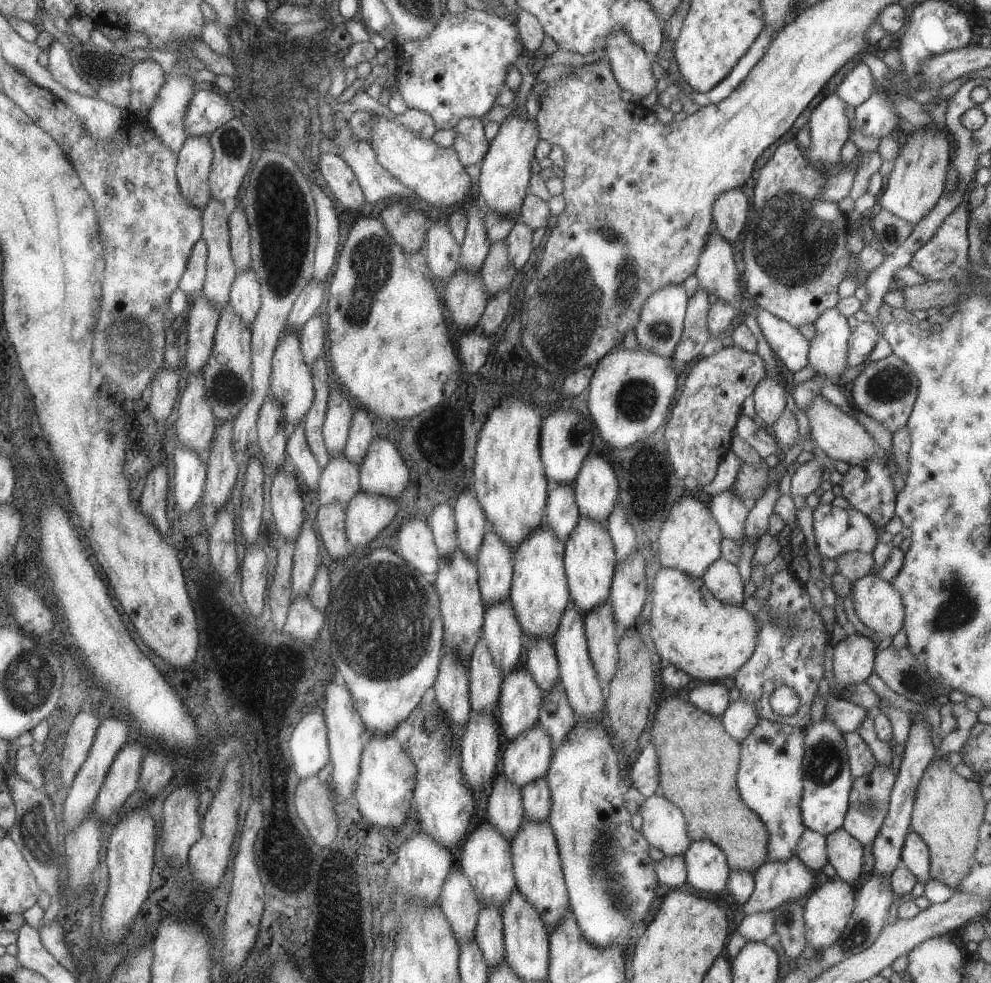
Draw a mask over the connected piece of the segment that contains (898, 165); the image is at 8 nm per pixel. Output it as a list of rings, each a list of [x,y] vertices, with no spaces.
[[[933,123],[925,128],[913,130],[905,138],[904,144],[899,145],[887,184],[883,194],[878,198],[880,206],[896,217],[904,218],[913,226],[935,206],[943,192],[950,159],[949,140],[945,128],[939,128]]]

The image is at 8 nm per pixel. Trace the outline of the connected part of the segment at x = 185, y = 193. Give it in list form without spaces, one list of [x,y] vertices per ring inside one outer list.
[[[187,135],[187,138],[185,138],[181,148],[177,152],[174,173],[179,190],[181,191],[182,197],[186,200],[186,203],[195,205],[200,211],[202,211],[202,208],[210,197],[208,172],[211,160],[212,148],[206,136]]]

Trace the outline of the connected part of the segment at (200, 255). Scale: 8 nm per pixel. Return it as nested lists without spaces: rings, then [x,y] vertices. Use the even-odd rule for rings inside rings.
[[[201,238],[197,239],[191,247],[190,258],[187,259],[185,270],[177,281],[177,288],[187,296],[202,289],[206,269],[206,254],[205,241]]]

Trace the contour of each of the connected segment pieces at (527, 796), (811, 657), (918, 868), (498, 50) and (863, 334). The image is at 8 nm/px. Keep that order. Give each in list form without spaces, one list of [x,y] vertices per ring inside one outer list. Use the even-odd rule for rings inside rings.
[[[545,776],[524,784],[520,788],[520,797],[525,819],[547,821],[551,799]]]
[[[791,562],[786,569],[789,574],[782,574],[782,571],[777,570],[771,574],[768,599],[764,606],[755,602],[752,597],[741,602],[746,611],[756,618],[758,635],[753,654],[734,672],[733,682],[740,697],[757,707],[761,719],[806,727],[809,708],[817,692],[817,682],[823,677],[823,650],[827,643],[827,633],[821,617],[811,607],[804,585],[791,574],[790,566]],[[779,685],[788,686],[800,698],[800,707],[789,716],[775,714],[770,707],[770,694]]]
[[[909,830],[900,852],[901,862],[909,869],[909,872],[925,884],[930,877],[930,858],[928,846],[915,832]]]
[[[467,7],[463,12],[445,11],[434,22],[434,27],[422,39],[399,42],[398,72],[395,81],[399,82],[399,92],[407,108],[423,110],[429,114],[437,129],[449,129],[461,117],[484,117],[496,101],[496,94],[507,89],[504,72],[515,62],[517,50],[522,45],[516,24],[509,19],[489,16],[487,12]]]
[[[867,322],[857,323],[847,341],[846,366],[855,366],[867,359],[879,338],[880,334],[877,327]]]

